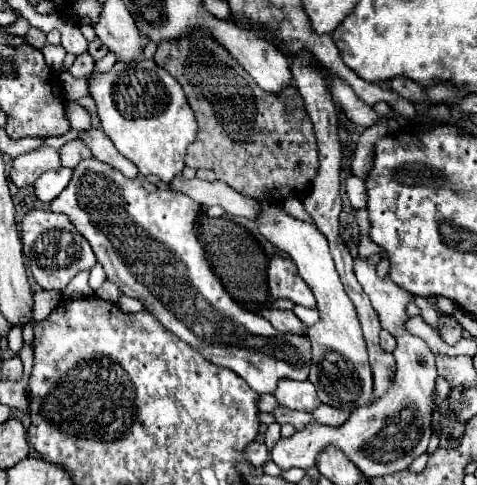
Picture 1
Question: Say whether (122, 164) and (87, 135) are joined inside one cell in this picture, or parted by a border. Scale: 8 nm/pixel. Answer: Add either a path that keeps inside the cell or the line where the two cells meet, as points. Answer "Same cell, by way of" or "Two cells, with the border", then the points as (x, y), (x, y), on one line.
Same cell, by way of (104, 145)

